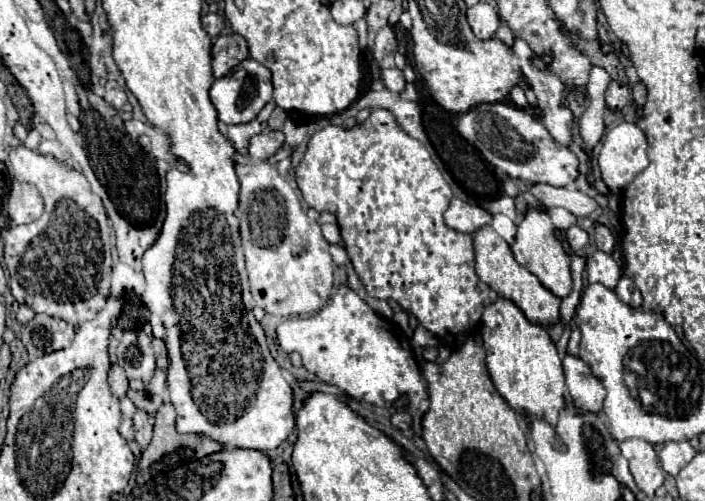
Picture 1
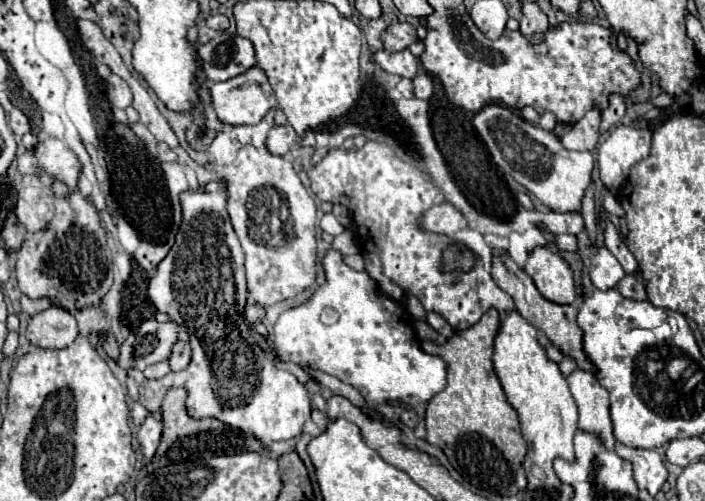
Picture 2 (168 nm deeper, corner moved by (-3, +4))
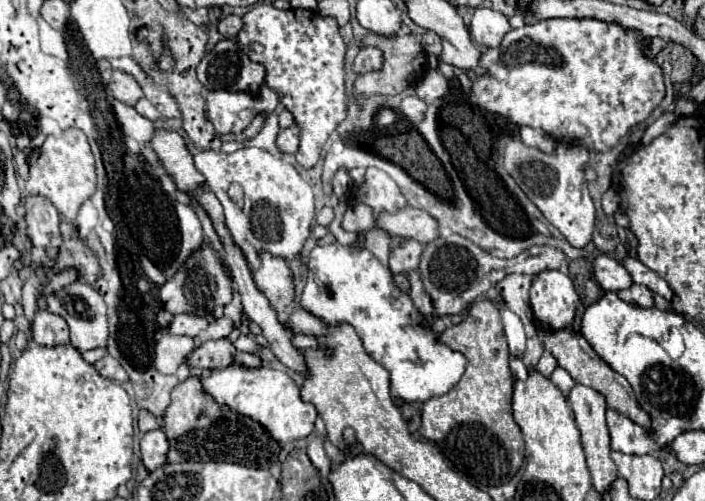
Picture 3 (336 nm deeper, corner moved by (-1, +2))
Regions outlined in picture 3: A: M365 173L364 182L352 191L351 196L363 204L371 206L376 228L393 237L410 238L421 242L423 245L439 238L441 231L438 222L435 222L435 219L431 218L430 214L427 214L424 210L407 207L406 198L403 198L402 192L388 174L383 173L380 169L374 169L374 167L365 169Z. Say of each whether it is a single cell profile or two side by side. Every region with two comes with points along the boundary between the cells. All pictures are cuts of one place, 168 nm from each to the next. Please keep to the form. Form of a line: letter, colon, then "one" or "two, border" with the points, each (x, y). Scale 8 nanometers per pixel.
A: two, border (406, 207), (404, 206), (392, 212), (382, 210), (375, 217)

